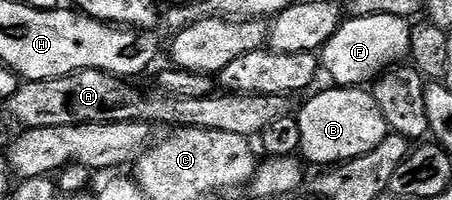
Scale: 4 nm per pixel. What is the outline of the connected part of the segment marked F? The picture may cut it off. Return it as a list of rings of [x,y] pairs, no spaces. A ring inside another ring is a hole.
[[[356,16],[344,19],[321,49],[321,64],[341,88],[367,86],[388,68],[408,59],[411,50],[411,24],[392,16]]]

